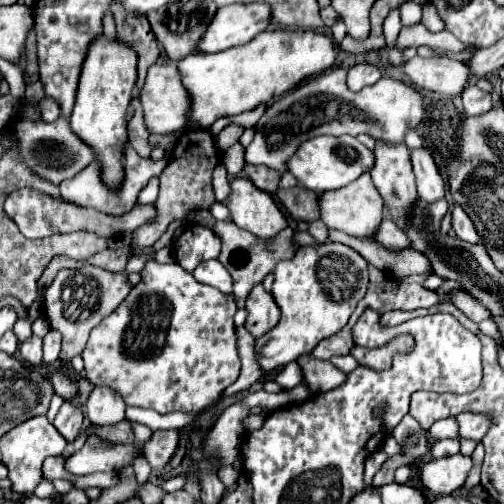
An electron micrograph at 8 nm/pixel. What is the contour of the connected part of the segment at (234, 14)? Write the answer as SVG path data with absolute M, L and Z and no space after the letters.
M232 4L218 8L198 50L220 52L250 42L272 26L272 10L264 4Z

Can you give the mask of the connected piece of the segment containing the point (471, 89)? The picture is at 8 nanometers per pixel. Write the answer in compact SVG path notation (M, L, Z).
M468 86L462 92L462 98L464 98L466 116L478 116L478 114L484 114L492 108L492 96L488 92L482 92L476 86Z

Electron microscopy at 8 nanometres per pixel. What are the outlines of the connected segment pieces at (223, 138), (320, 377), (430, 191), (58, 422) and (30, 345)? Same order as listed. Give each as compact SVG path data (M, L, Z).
M234 124L226 126L226 128L216 136L216 146L220 146L220 152L228 150L228 148L242 136L242 132L244 132L244 128L240 128L240 126L234 126Z
M304 356L298 362L300 362L300 368L304 372L306 386L312 392L322 394L322 392L334 390L336 386L344 384L346 374L340 372L332 362L320 362L320 360L314 360L310 356Z
M414 150L412 152L412 166L414 166L420 198L424 198L424 202L428 202L428 204L442 200L446 188L444 188L444 180L440 176L430 152L428 150Z
M64 402L52 424L66 438L66 442L74 442L82 430L82 422L84 422L82 410L70 402Z
M32 336L20 344L20 358L30 366L40 366L42 362L42 338Z

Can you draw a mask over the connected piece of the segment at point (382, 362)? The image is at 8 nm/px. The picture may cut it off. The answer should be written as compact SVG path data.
M398 338L394 342L390 342L388 346L382 346L375 349L362 348L362 346L354 346L352 350L352 356L358 360L358 363L368 368L372 368L377 372L388 370L392 364L392 356L394 352L406 348L408 344L412 344L410 340L404 340L404 338Z

